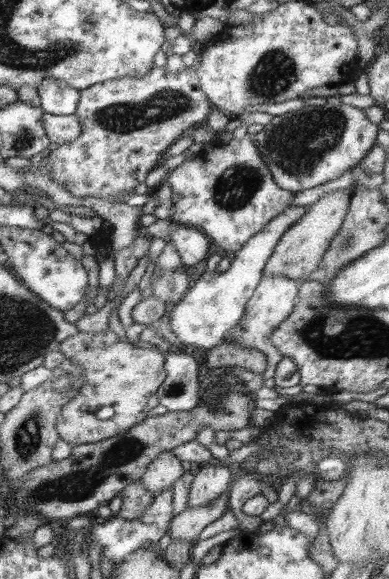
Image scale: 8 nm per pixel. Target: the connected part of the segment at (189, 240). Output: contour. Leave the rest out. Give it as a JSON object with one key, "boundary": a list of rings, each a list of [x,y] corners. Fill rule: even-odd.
{"boundary":[[[178,224],[170,231],[170,240],[176,246],[183,265],[194,266],[200,260],[205,260],[208,254],[209,242],[207,236],[194,227],[185,227]]]}

